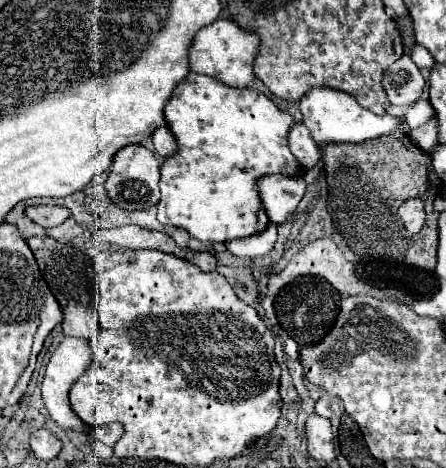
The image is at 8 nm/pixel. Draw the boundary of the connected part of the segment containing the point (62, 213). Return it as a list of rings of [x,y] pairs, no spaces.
[[[29,206],[25,210],[25,214],[39,226],[43,228],[51,228],[51,226],[59,226],[63,224],[69,216],[71,210],[61,208],[61,206]]]

